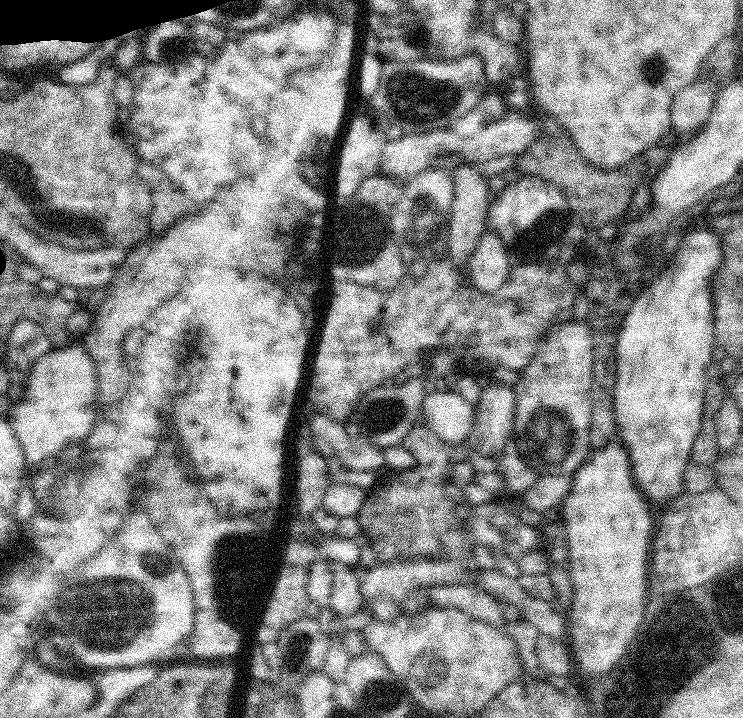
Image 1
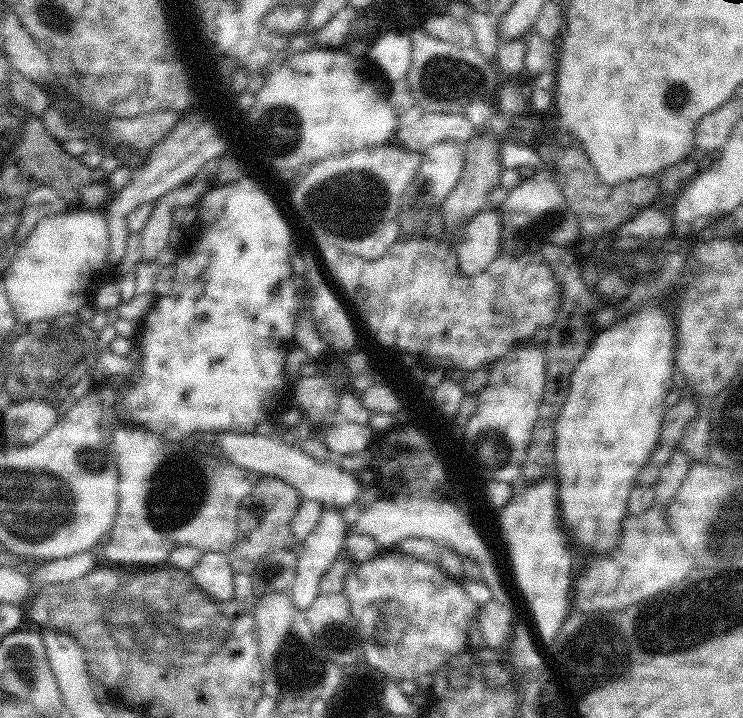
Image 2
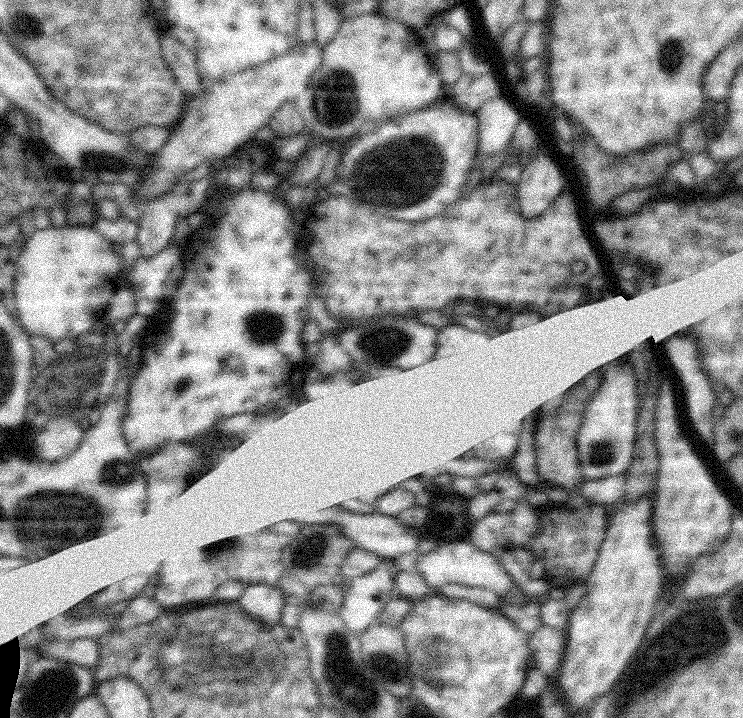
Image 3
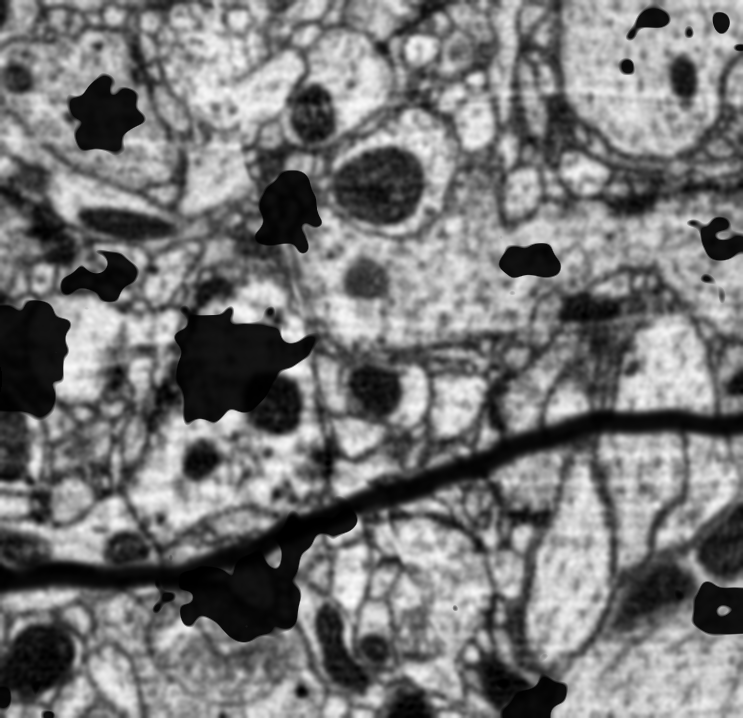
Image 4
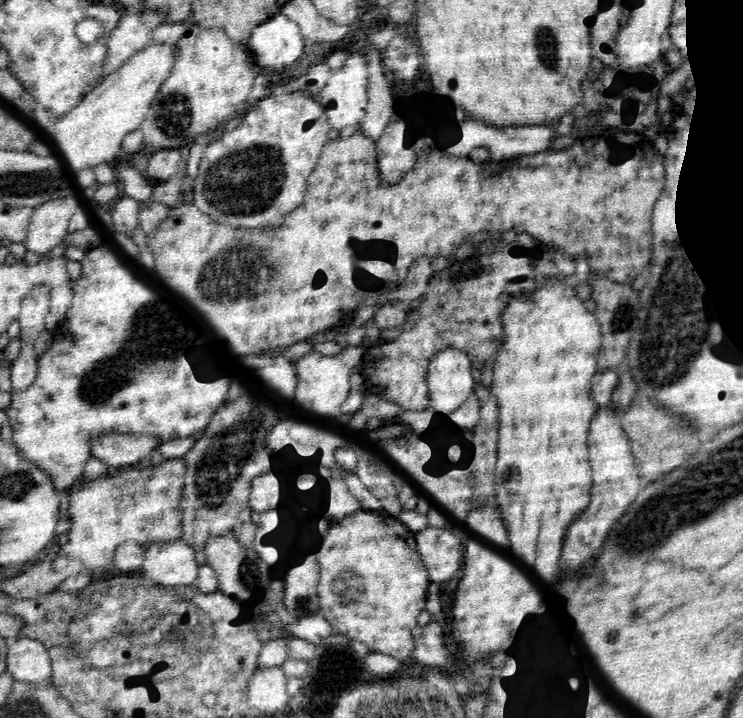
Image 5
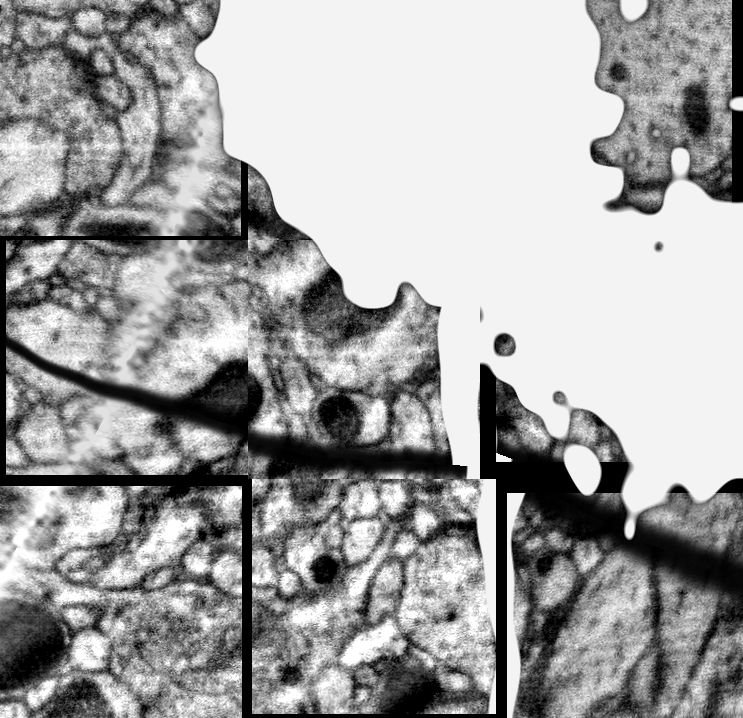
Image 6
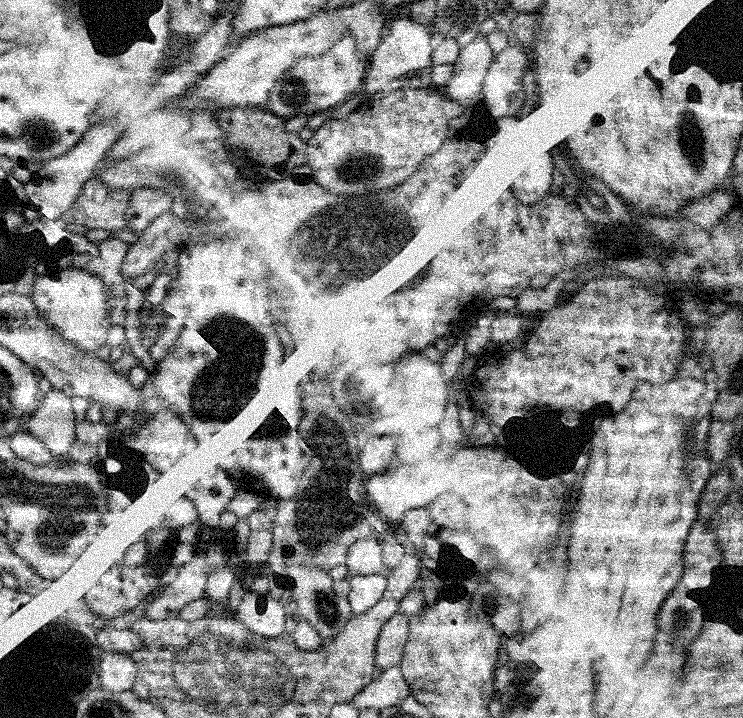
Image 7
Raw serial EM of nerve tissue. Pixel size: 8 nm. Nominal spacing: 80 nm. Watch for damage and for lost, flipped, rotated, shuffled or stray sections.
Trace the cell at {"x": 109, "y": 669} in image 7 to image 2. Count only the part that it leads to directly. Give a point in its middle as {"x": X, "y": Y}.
{"x": 69, "y": 662}

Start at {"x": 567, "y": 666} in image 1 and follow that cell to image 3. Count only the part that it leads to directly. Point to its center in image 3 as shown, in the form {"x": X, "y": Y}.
{"x": 547, "y": 644}

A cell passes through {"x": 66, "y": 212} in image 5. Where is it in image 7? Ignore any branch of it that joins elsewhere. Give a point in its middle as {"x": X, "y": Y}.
{"x": 145, "y": 204}

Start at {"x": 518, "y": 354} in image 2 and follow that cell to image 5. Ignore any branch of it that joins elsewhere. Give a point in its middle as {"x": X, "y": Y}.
{"x": 450, "y": 375}

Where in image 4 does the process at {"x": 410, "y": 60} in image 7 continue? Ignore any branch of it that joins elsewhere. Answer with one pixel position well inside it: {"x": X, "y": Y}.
{"x": 422, "y": 50}

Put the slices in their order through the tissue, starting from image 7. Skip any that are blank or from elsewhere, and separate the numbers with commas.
7, 6, 5, 4, 3, 2, 1

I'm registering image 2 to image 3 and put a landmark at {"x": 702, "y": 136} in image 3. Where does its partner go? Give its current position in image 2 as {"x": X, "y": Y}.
{"x": 697, "y": 180}

